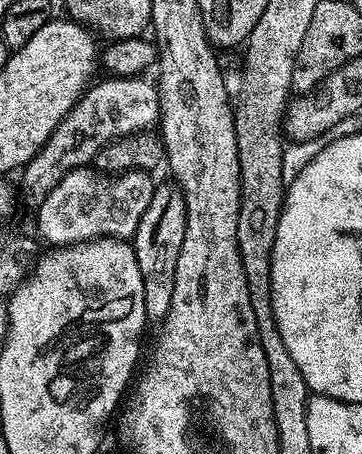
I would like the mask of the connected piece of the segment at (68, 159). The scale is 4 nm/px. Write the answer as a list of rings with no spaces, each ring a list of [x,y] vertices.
[[[140,75],[108,76],[107,81],[96,80],[69,111],[69,115],[61,119],[53,135],[49,135],[45,147],[41,147],[30,163],[23,166],[23,178],[17,184],[18,200],[31,207],[45,203],[49,191],[53,191],[53,187],[57,187],[57,183],[61,183],[61,179],[65,179],[65,175],[74,169],[90,166],[101,147],[119,137],[132,137],[135,133],[150,130],[150,125],[154,126],[159,120],[159,90],[154,80],[147,79]]]

